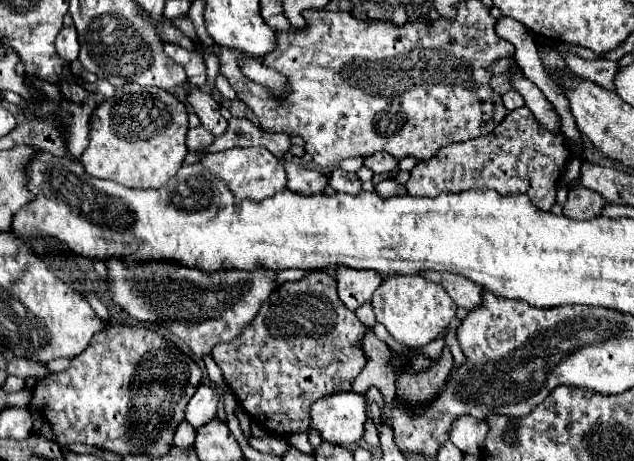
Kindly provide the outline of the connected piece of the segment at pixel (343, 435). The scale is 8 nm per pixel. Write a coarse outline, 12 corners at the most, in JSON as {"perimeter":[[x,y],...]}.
{"perimeter":[[328,395],[310,407],[310,429],[334,445],[362,439],[364,395]]}

